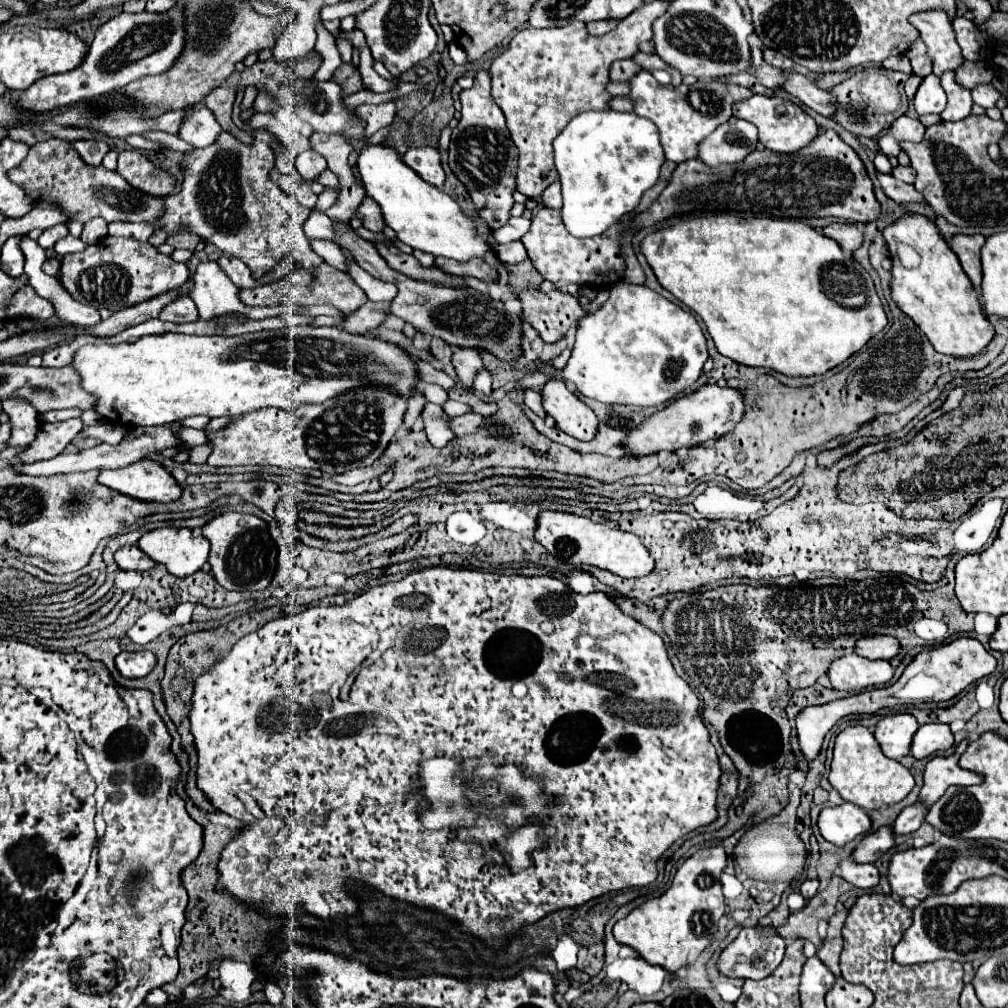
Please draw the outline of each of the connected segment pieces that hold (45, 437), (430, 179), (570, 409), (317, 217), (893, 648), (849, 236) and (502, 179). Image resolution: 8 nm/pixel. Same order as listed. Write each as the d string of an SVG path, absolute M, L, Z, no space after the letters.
M80 418L56 422L56 424L42 424L36 440L28 446L28 450L20 452L16 458L24 464L36 462L36 460L48 460L58 456L84 428Z
M424 146L424 148L408 148L408 152L402 156L404 164L410 164L420 178L424 178L428 184L442 188L444 184L444 170L440 164L440 154L436 148Z
M550 380L550 382L546 382L546 386L544 386L544 390L542 390L542 402L544 402L546 414L554 418L556 426L558 426L562 432L574 436L576 440L586 440L586 442L596 436L596 432L598 432L598 418L596 418L596 414L594 414L592 408L586 406L576 394L572 394L572 392L564 386L562 380Z
M312 212L310 218L304 224L304 232L310 240L330 240L336 242L336 230L334 222L324 216L324 212Z
M868 636L856 642L856 654L870 660L892 660L900 654L900 648L894 636Z
M830 224L822 230L828 238L836 240L840 244L840 248L850 256L854 250L858 250L864 242L864 234L856 224Z
M488 72L476 74L474 86L470 90L462 90L460 102L462 118L454 128L454 152L448 156L448 166L466 186L478 218L482 218L490 230L498 230L510 220L510 210L514 206L518 148L512 144L502 110L490 96Z

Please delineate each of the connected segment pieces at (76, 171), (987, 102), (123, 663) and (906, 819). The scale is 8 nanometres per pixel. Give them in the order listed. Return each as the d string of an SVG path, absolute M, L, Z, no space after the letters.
M46 138L36 142L28 156L8 172L8 178L26 190L26 194L36 202L58 202L64 212L68 214L68 220L80 220L88 222L96 216L104 218L106 222L124 220L124 222L144 222L144 220L156 220L160 212L164 212L164 204L160 204L160 198L148 196L140 190L136 190L122 178L118 172L108 172L104 166L86 166L78 152L70 146L66 140L58 138Z
M992 84L978 85L971 94L973 102L983 108L992 108L996 100L1001 97L1000 92Z
M120 652L116 656L116 668L124 678L142 678L156 666L152 652Z
M912 804L908 808L904 808L900 812L900 816L896 818L894 826L892 826L892 832L896 836L904 836L904 834L912 834L920 828L920 824L924 822L924 816L926 816L926 810L922 808L922 804Z

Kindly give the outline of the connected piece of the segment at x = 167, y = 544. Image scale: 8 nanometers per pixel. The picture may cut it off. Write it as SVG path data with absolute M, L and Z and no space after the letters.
M158 528L146 532L140 538L138 548L154 562L164 564L172 576L184 578L192 576L206 564L210 542L204 540L204 536L194 538L188 528Z

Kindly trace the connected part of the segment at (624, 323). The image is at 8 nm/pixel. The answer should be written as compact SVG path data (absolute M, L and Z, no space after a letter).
M618 282L610 290L608 302L596 314L584 316L578 322L576 344L562 376L564 380L574 382L576 390L584 396L604 404L660 406L668 400L676 400L686 388L690 388L702 376L702 366L706 360L708 350L704 332L688 310L662 298L648 286Z

